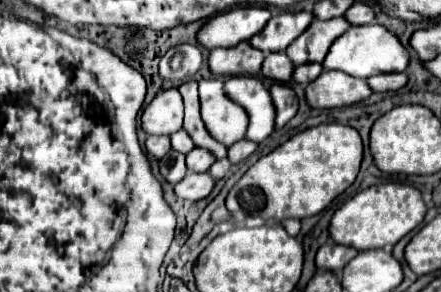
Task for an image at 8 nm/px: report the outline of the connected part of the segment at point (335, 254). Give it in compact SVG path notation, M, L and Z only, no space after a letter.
M325 242L325 244L317 250L315 262L317 262L317 268L319 268L319 270L341 270L341 268L345 268L345 264L347 264L355 254L357 254L355 248L341 246L341 244L335 244L335 242Z

